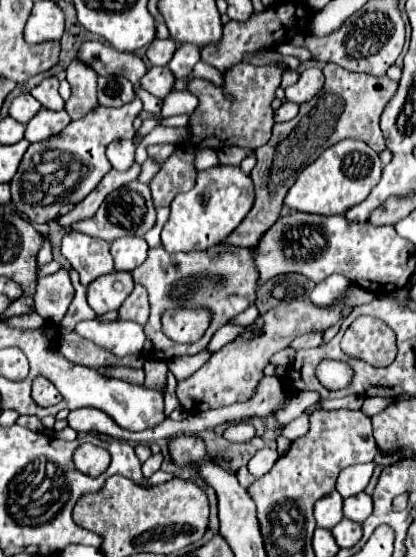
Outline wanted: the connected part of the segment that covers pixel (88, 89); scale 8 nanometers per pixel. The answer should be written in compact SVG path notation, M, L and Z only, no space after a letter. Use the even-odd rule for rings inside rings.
M74 59L68 67L66 67L66 81L72 87L72 97L66 101L66 113L70 115L70 119L80 119L84 117L88 111L94 111L98 107L96 101L96 71L92 71L88 65L84 65L84 61Z

